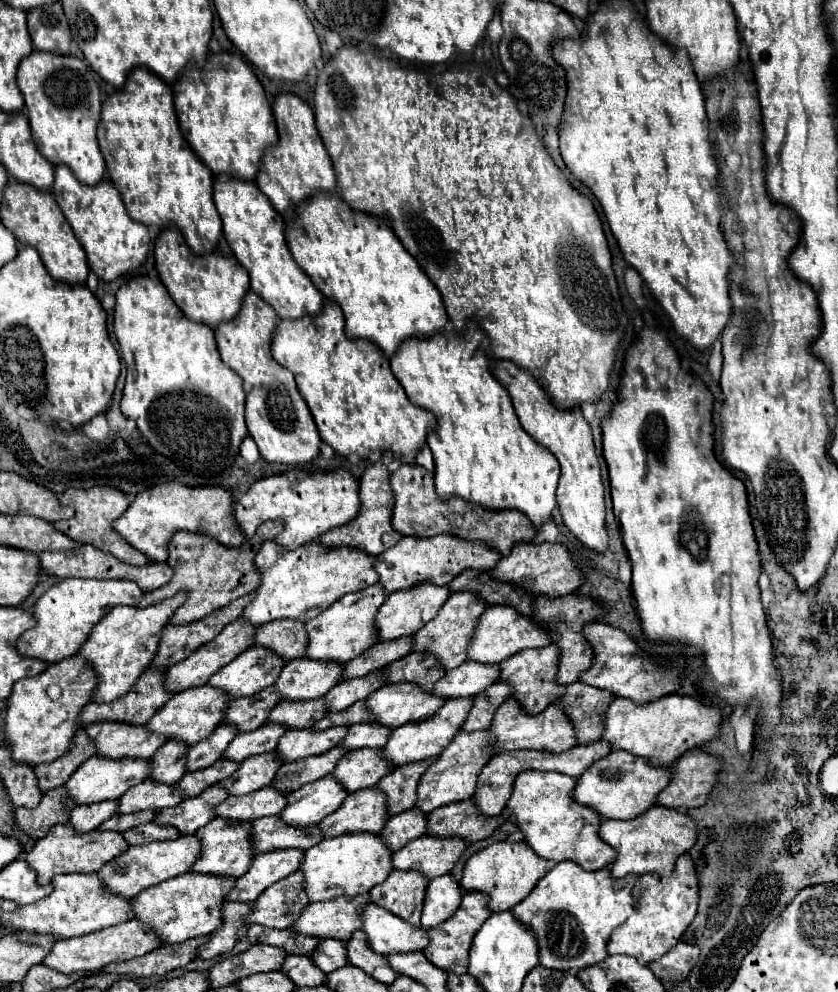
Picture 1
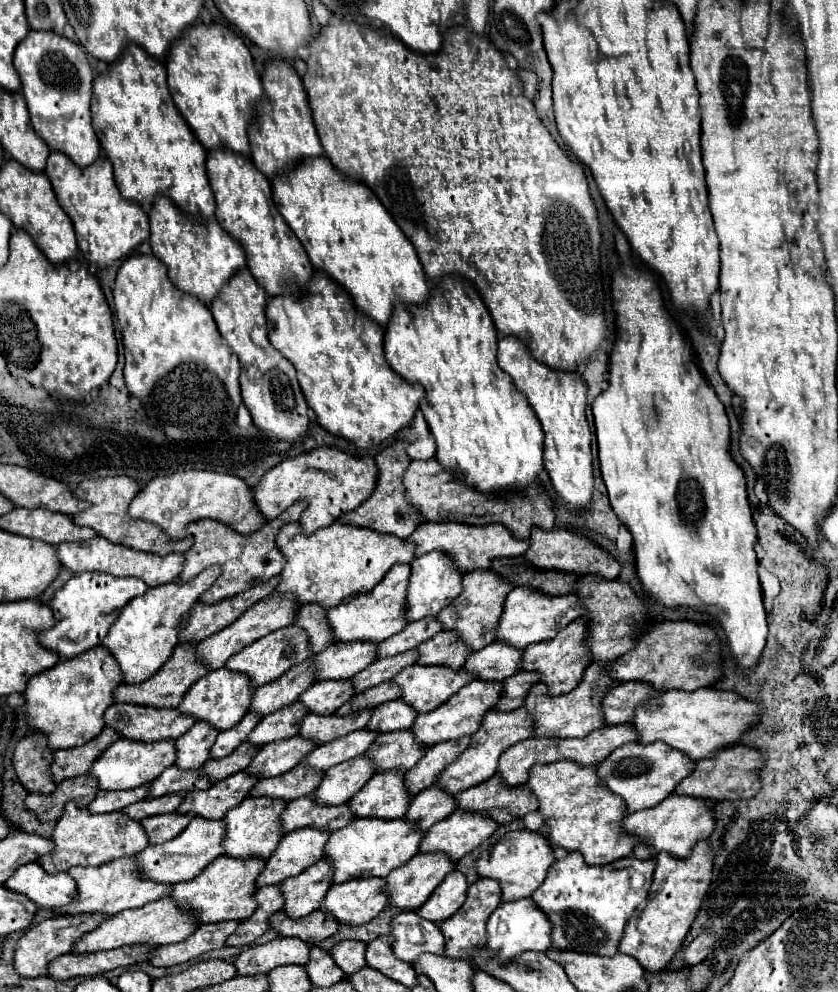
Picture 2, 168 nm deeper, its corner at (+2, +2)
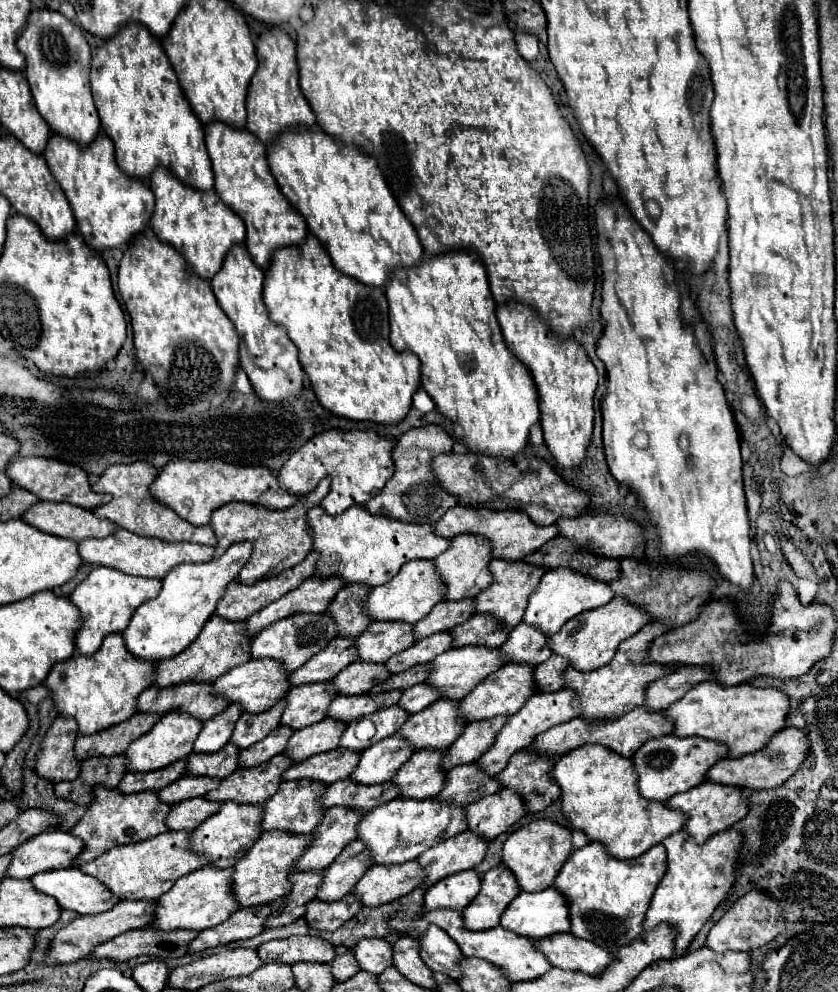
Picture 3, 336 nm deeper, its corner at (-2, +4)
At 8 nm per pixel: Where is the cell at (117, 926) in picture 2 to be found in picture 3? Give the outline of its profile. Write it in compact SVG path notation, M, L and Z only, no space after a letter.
M202 866L194 870L194 874L186 874L186 878L180 878L170 892L166 892L162 898L158 898L156 904L156 918L148 928L158 930L206 930L212 926L222 924L226 918L230 918L238 906L234 906L234 898L230 898L230 868L226 870L214 870L210 866Z

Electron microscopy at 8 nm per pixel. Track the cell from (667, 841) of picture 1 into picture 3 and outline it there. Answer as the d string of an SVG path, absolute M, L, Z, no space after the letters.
M704 782L688 792L676 794L668 800L668 806L674 810L682 810L684 814L688 814L690 818L684 824L684 830L696 840L696 842L706 842L710 836L730 828L732 824L736 824L738 820L742 820L748 814L750 808L750 800L748 796L742 794L742 790L738 790L736 786L718 786L714 782Z

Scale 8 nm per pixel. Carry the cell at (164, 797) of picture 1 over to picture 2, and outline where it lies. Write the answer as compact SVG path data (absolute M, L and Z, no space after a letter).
M176 766L166 768L158 778L150 782L148 798L160 798L166 794L180 794L180 792L196 792L210 788L210 780L206 780L202 770L178 770Z

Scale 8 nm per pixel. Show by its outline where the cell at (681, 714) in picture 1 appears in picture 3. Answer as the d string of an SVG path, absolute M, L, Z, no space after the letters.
M714 680L698 684L666 710L666 714L674 720L676 736L702 736L724 742L730 748L730 758L740 758L762 750L766 742L770 742L770 738L786 726L788 712L790 700L782 690L756 688L752 684L736 684L728 688L718 686Z

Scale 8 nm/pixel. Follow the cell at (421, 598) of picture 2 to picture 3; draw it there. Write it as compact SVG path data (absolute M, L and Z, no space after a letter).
M458 534L458 538L452 538L452 546L436 558L436 568L448 584L444 600L474 598L482 590L486 590L486 586L490 586L492 582L490 560L490 542L486 542L484 538L474 538L474 534Z

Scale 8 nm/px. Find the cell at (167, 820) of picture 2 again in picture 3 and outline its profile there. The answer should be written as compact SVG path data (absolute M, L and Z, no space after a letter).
M190 798L186 802L180 802L172 808L172 812L166 818L166 824L170 830L196 830L214 810L218 810L222 802L206 802L206 798Z

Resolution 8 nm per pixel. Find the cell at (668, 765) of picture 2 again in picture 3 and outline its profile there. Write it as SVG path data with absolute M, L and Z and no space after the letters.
M662 736L642 744L632 756L632 762L638 772L640 794L646 800L666 802L674 794L688 792L690 788L702 784L706 780L706 770L722 758L726 758L726 746L718 746L718 742L706 742L706 738Z

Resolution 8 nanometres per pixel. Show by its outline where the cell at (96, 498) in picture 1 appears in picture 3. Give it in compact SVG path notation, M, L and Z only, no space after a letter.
M134 462L134 464L118 464L118 466L108 466L106 472L98 478L98 482L92 486L96 492L108 492L112 494L112 500L104 506L98 506L94 514L98 518L106 518L120 528L126 528L130 532L150 536L150 538L160 538L168 542L198 542L198 544L208 544L216 546L214 530L212 526L194 526L186 522L184 518L178 518L174 510L170 510L166 504L158 502L150 494L150 484L154 482L154 476L158 470L150 466L148 462Z

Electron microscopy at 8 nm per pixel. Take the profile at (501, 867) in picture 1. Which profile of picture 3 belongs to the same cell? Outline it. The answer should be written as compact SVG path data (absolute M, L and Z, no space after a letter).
M536 820L528 826L522 826L504 844L502 862L516 874L518 884L526 892L540 892L554 884L560 868L572 854L572 832L552 820Z

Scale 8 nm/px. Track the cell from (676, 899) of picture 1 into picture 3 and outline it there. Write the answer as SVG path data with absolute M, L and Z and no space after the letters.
M728 828L724 832L718 832L704 844L696 844L690 834L680 830L668 836L662 844L668 852L668 870L654 892L644 928L652 930L658 924L670 924L678 928L676 950L682 952L690 946L692 938L700 932L700 928L712 916L718 904L726 898L730 886L734 886L738 846L742 846L742 834L738 834L736 828Z

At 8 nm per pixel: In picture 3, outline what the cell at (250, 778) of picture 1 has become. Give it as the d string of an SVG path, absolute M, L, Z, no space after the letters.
M326 718L314 726L294 732L292 738L288 740L284 754L288 754L294 762L302 762L314 754L334 750L338 748L344 730L346 722L334 722L332 718Z

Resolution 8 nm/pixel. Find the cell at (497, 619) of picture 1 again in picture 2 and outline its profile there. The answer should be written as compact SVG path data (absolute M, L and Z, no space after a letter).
M514 588L504 602L504 610L502 616L498 620L498 628L496 628L496 642L504 642L512 648L526 648L528 644L534 642L546 642L552 640L564 626L568 626L572 620L582 616L578 598L574 594L566 594L566 596L554 596L548 598L542 592L536 592L532 588Z

